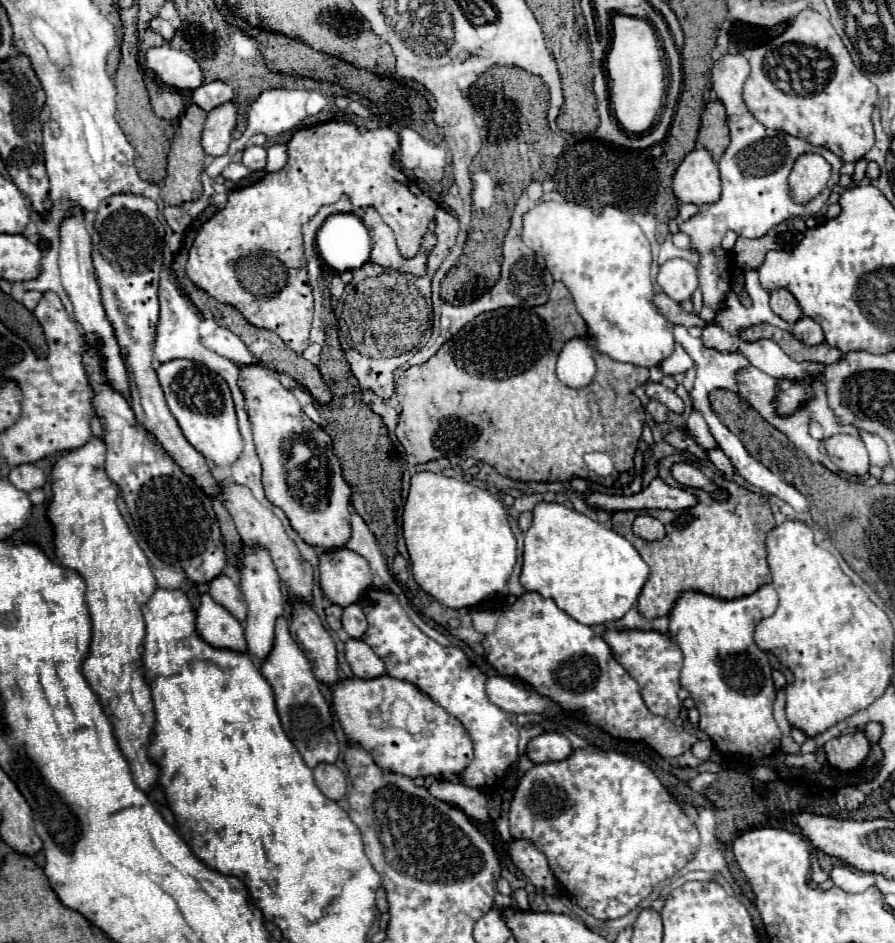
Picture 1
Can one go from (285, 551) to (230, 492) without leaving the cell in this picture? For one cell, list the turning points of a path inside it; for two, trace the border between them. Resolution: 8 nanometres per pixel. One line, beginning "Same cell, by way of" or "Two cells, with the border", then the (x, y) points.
Same cell, by way of (268, 527)

